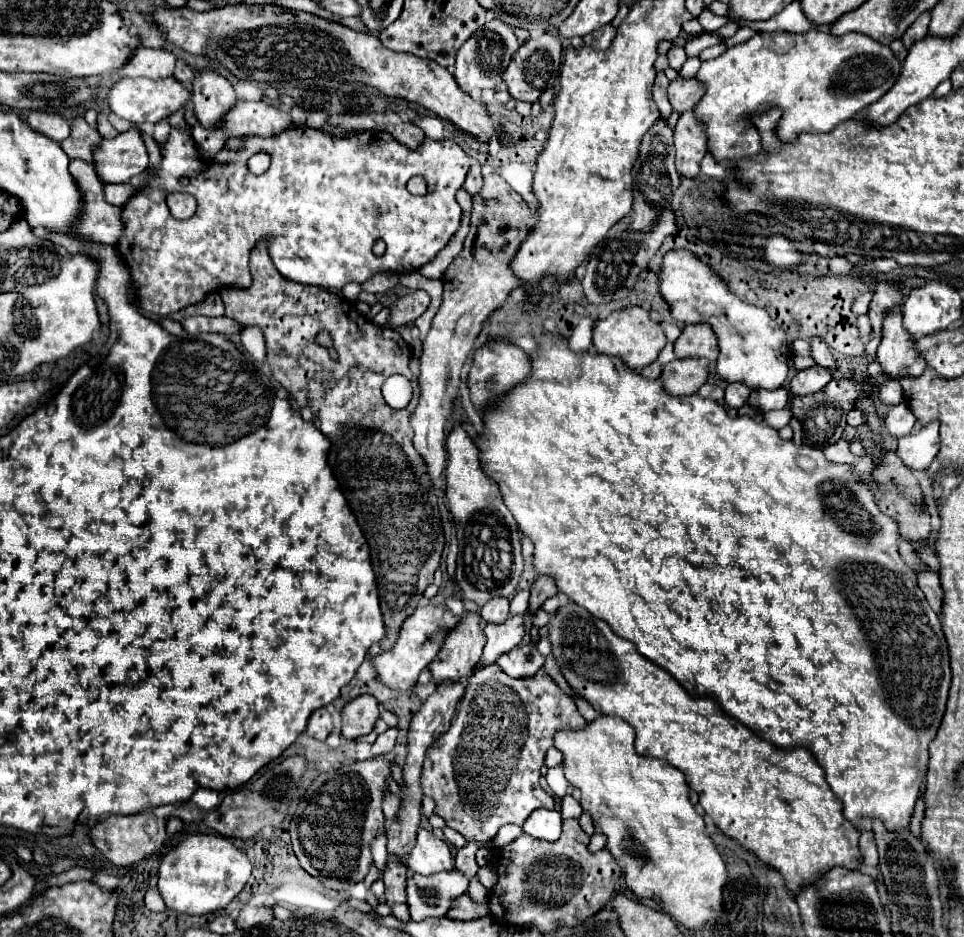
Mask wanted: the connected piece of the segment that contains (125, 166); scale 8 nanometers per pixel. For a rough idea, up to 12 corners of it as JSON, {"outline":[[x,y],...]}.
{"outline":[[139,130],[93,146],[99,180],[125,184],[147,166]]}

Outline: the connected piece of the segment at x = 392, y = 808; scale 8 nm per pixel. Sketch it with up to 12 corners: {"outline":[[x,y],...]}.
{"outline":[[393,792],[383,796],[383,814],[393,820],[399,810],[399,796]]}

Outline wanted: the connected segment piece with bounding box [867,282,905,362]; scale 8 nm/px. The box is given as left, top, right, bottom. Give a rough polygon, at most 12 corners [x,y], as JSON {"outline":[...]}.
{"outline":[[895,284],[875,286],[869,318],[875,338],[867,344],[867,360],[875,360],[881,342],[885,310],[901,304],[905,296]]}

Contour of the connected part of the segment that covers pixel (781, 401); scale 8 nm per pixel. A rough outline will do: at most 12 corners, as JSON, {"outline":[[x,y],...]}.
{"outline":[[753,390],[749,404],[761,412],[785,408],[789,392]]}

